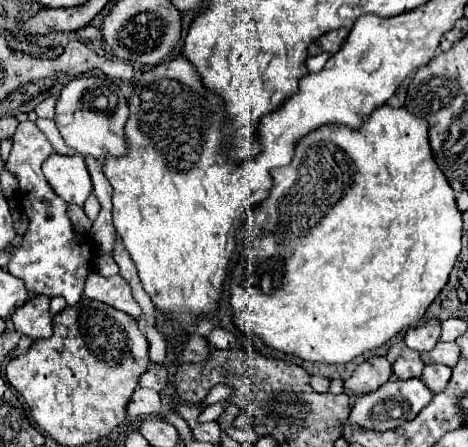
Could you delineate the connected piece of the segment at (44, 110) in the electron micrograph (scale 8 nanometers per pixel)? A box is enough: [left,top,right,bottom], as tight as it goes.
[35,96,57,118]

